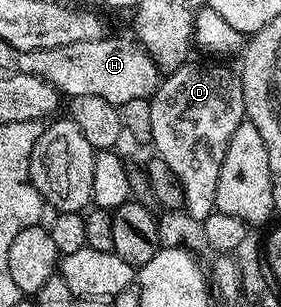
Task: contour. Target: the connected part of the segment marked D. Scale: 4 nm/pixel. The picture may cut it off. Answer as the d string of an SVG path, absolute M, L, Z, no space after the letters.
M184 63L167 75L151 98L155 153L169 164L186 192L184 210L201 223L216 210L218 175L230 140L245 121L245 96L239 73L220 64Z

